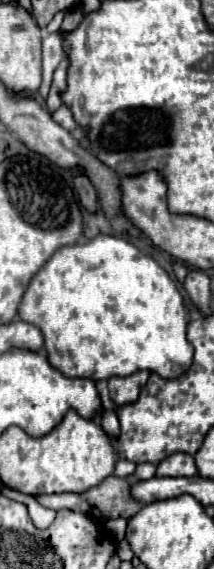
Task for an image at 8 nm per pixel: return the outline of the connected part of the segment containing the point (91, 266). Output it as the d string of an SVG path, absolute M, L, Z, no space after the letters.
M98 235L98 237L94 237L88 243L80 243L80 245L76 243L76 245L70 245L70 247L60 247L48 259L48 263L34 275L34 279L30 281L28 291L24 293L22 303L20 303L20 317L22 317L22 321L28 321L28 323L36 325L42 331L42 335L44 335L44 347L46 347L50 363L56 369L60 369L66 377L90 377L94 381L100 381L100 379L110 379L110 377L118 377L118 375L126 377L126 375L132 375L136 371L146 369L150 373L158 373L164 379L176 379L176 377L180 377L182 373L186 373L190 369L192 359L194 359L194 349L192 349L190 341L186 339L188 309L184 305L184 299L182 299L176 283L168 277L168 273L150 255L146 255L144 251L140 251L128 239L116 237L116 235Z

